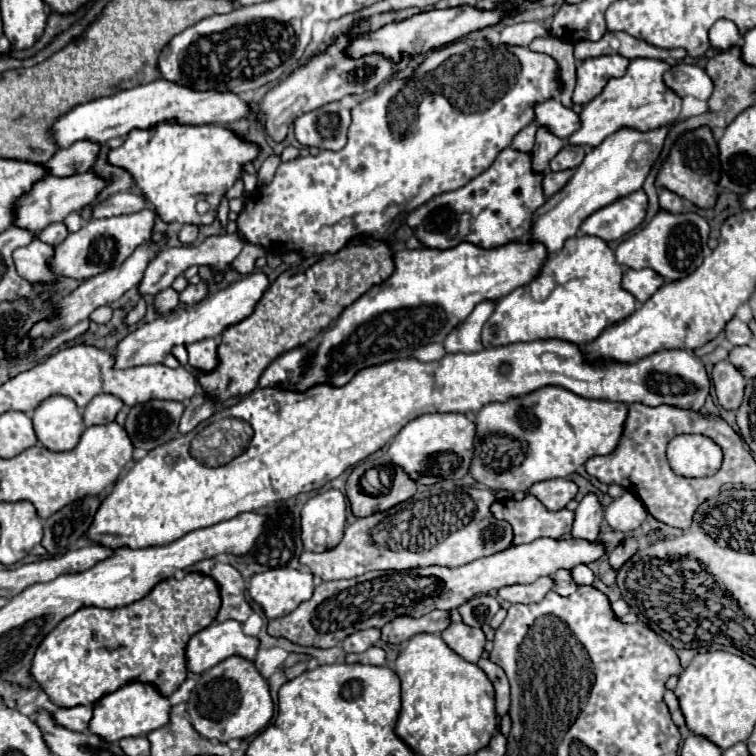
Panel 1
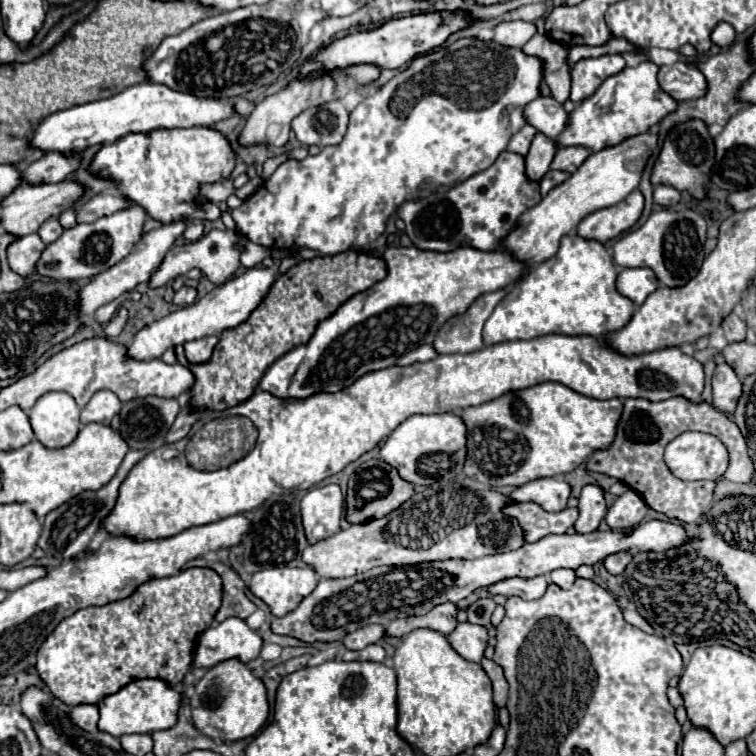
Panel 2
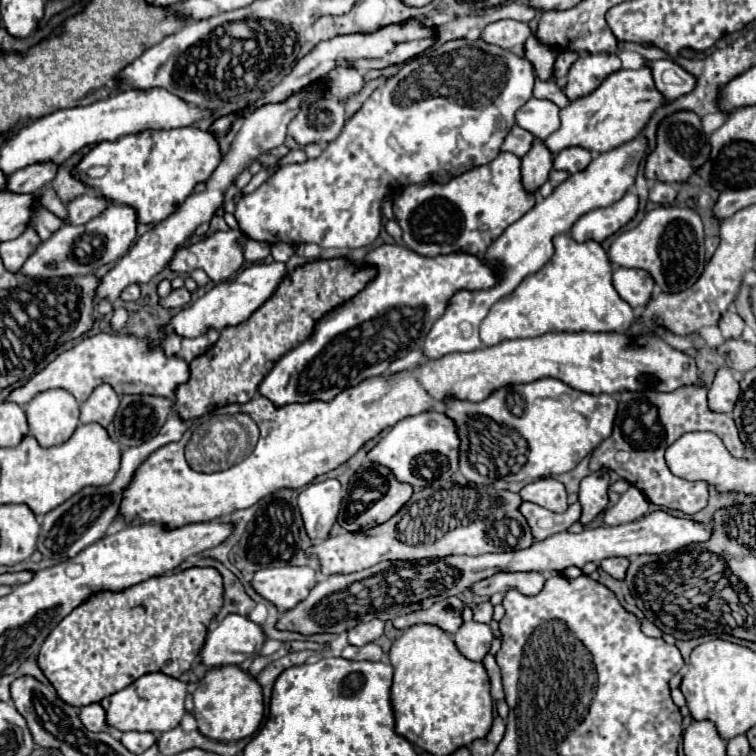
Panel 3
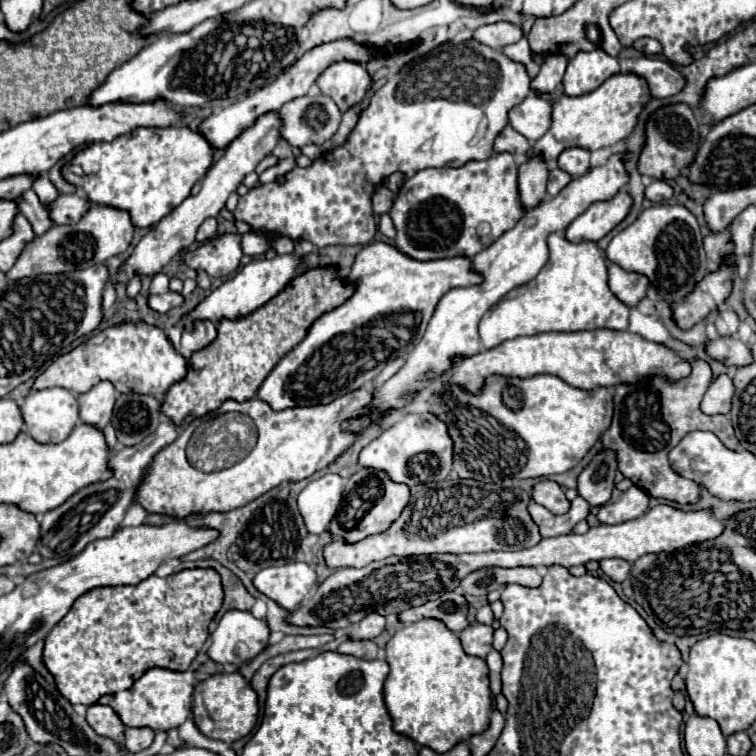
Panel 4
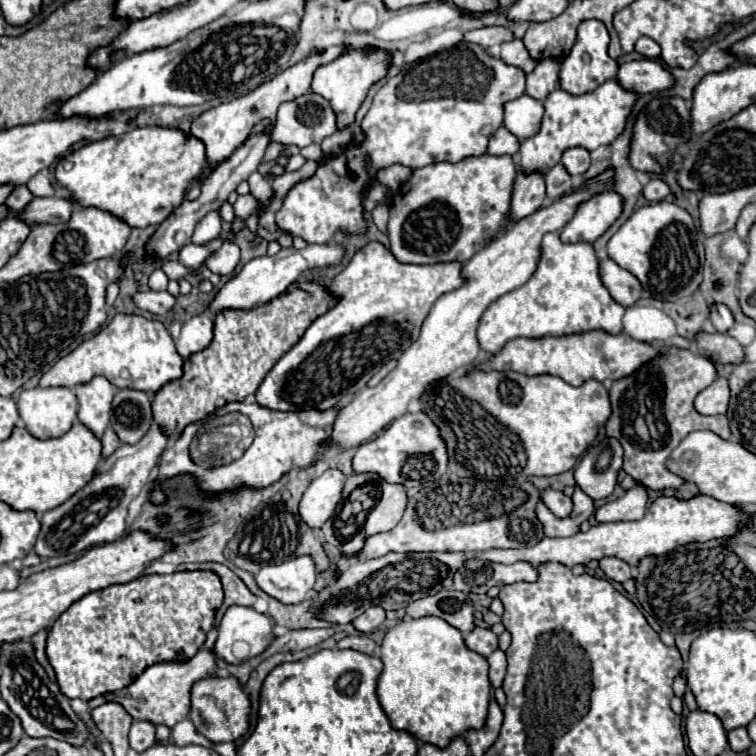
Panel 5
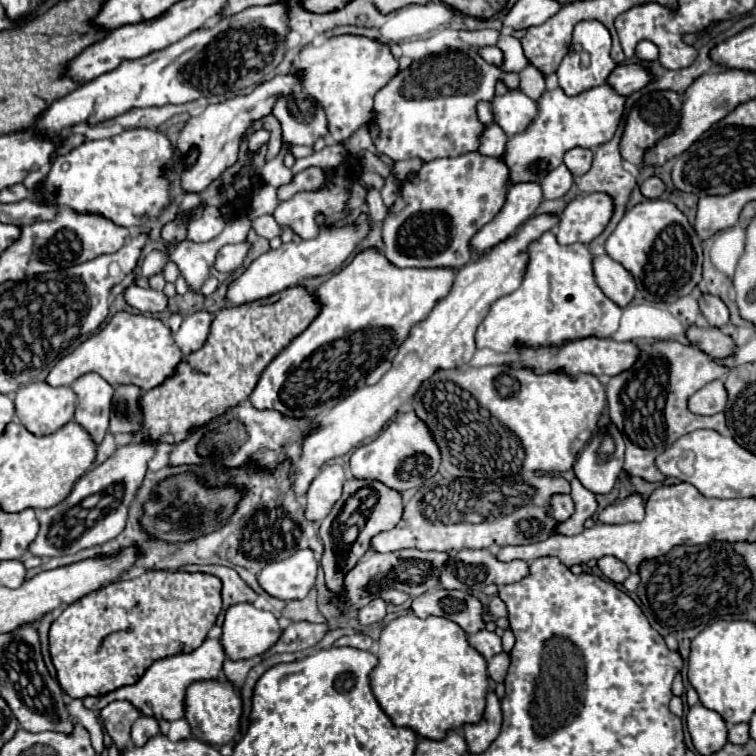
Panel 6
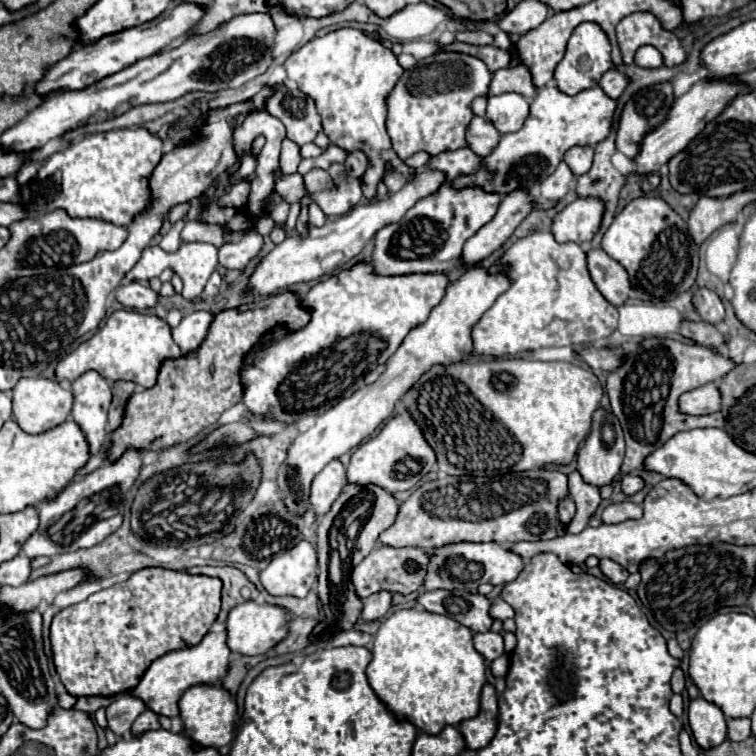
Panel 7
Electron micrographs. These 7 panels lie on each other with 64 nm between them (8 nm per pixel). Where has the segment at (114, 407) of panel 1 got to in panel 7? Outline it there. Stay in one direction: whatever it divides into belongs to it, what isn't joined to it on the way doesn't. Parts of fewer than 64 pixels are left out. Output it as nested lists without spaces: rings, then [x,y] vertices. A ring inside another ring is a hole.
[[[94,370],[78,376],[72,382],[74,406],[72,418],[82,428],[90,456],[98,454],[108,436],[108,406],[112,400],[110,384]]]

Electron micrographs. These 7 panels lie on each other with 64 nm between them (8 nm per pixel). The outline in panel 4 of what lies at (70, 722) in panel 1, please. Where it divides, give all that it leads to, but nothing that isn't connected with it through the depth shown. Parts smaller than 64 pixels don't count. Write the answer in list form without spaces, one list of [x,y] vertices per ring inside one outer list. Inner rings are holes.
[[[92,704],[88,708],[86,722],[94,728],[96,734],[114,740],[118,744],[118,748],[124,750],[124,732],[126,732],[126,726],[122,724],[122,720],[118,720],[118,714],[110,706]]]

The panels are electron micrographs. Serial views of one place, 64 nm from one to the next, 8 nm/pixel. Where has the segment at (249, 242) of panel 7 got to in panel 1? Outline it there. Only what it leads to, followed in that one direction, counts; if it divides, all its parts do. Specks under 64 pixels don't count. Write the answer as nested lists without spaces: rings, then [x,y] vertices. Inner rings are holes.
[[[220,234],[220,236],[208,236],[198,246],[166,248],[150,262],[138,290],[140,290],[140,294],[158,294],[158,292],[166,290],[174,282],[174,278],[184,274],[184,270],[190,268],[190,266],[208,266],[212,270],[212,274],[214,274],[214,282],[220,284],[222,278],[224,278],[224,272],[232,268],[232,262],[240,254],[242,246],[244,246],[244,240],[242,240],[240,234]]]

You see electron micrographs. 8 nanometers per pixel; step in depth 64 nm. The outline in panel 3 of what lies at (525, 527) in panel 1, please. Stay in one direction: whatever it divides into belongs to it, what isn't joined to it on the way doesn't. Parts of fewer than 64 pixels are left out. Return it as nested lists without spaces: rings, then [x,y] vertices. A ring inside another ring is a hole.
[[[524,502],[520,506],[520,512],[526,516],[534,538],[544,540],[544,538],[548,538],[552,534],[568,530],[574,522],[578,522],[580,514],[582,514],[582,506],[580,506],[580,502],[576,502],[564,514],[554,514],[554,512],[542,510],[542,506],[538,506],[538,504]]]

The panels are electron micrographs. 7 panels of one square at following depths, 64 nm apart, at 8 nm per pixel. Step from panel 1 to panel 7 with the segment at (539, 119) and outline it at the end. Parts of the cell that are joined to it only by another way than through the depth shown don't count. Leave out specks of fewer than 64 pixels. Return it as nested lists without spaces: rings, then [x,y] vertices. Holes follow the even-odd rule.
[[[500,94],[488,98],[486,118],[498,132],[516,132],[522,128],[530,110],[530,102],[522,94]]]

